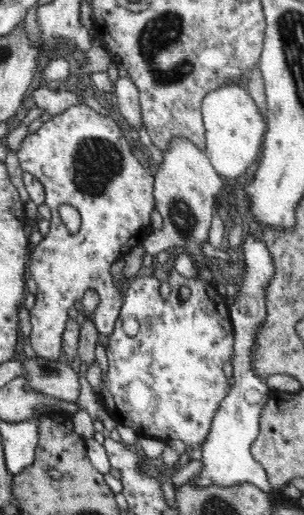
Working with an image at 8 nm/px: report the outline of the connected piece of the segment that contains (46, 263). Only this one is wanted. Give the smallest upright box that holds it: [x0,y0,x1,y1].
[18,106,156,360]

